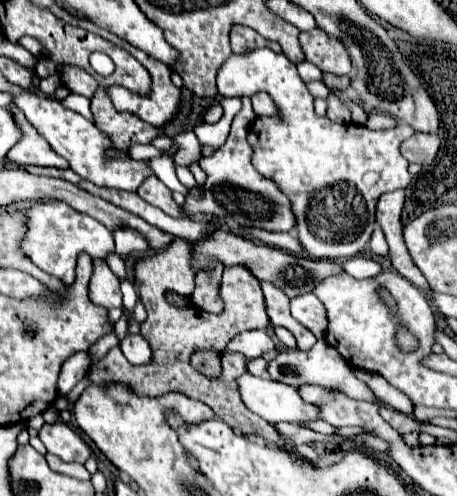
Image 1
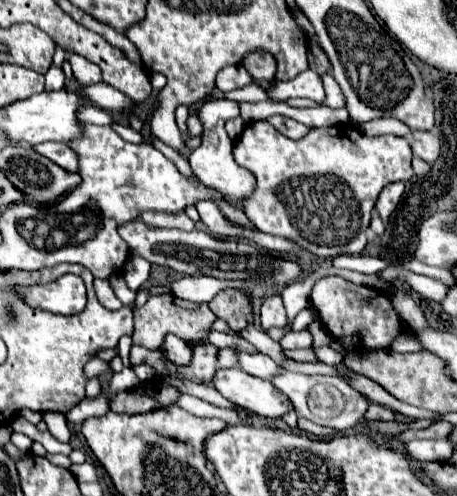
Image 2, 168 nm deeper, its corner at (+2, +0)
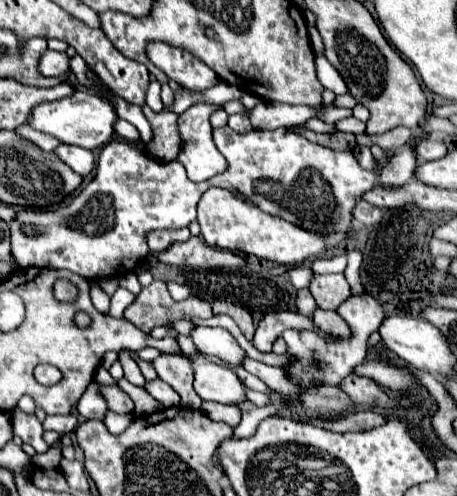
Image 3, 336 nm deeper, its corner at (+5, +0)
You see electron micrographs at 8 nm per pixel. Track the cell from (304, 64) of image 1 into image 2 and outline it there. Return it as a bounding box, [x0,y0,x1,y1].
[266,70,324,102]

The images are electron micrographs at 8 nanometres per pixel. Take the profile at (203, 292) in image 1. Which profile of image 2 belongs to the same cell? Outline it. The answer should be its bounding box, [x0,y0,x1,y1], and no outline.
[208,290,254,332]

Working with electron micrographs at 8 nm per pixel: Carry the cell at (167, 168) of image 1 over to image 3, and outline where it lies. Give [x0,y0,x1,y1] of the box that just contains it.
[197,188,327,264]

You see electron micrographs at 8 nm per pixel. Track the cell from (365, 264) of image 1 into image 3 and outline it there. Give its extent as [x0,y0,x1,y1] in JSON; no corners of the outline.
[311,256,347,274]

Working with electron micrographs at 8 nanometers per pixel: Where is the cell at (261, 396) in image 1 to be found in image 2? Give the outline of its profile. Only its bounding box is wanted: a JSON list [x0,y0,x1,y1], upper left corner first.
[212,368,292,418]

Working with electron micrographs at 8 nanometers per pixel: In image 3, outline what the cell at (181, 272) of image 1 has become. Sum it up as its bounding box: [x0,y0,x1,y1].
[125,280,212,334]

